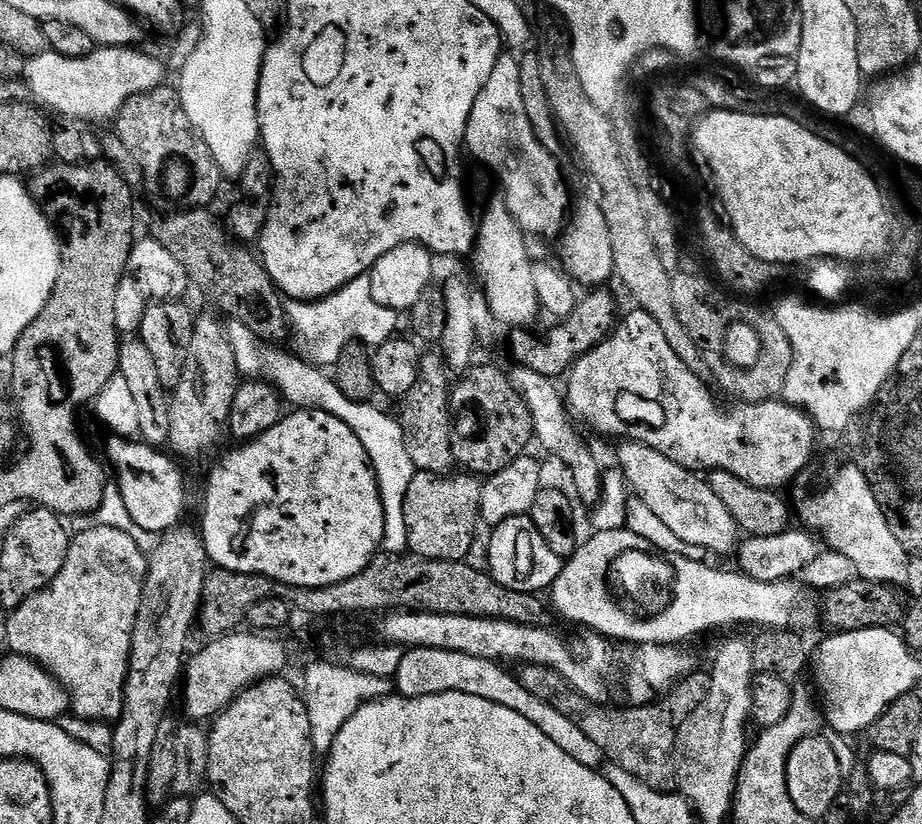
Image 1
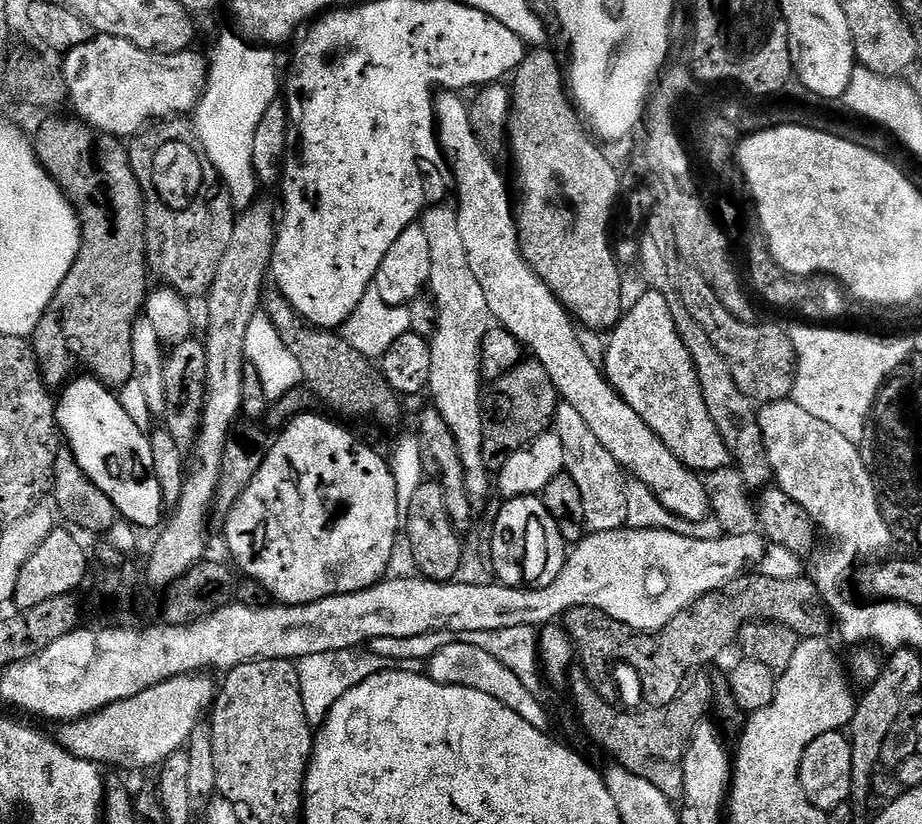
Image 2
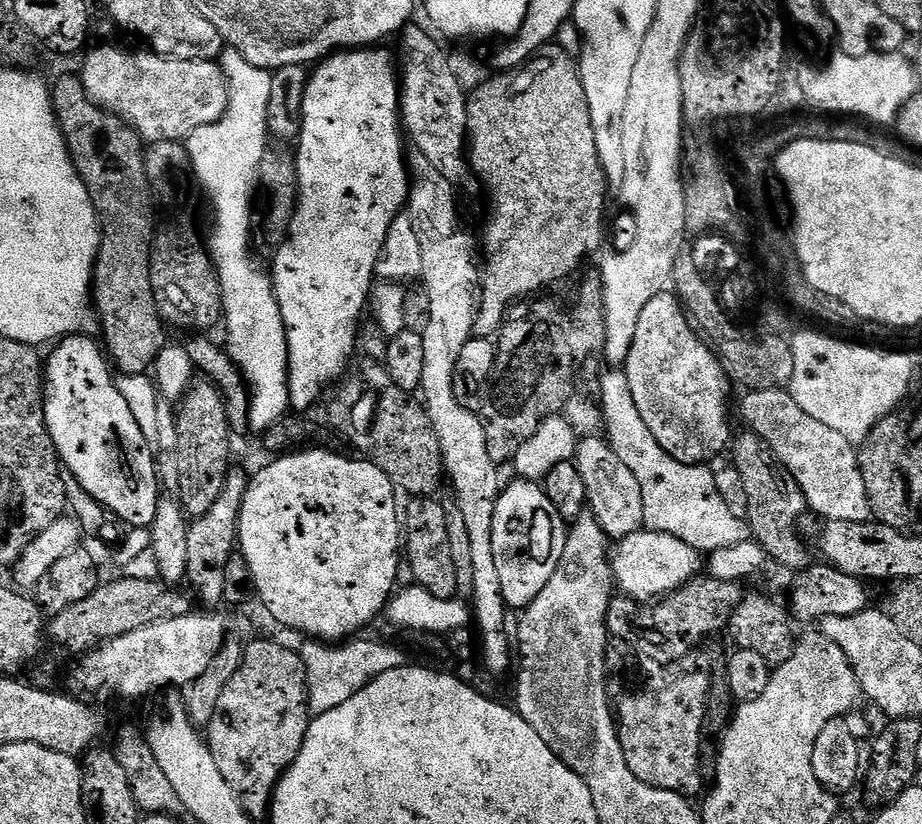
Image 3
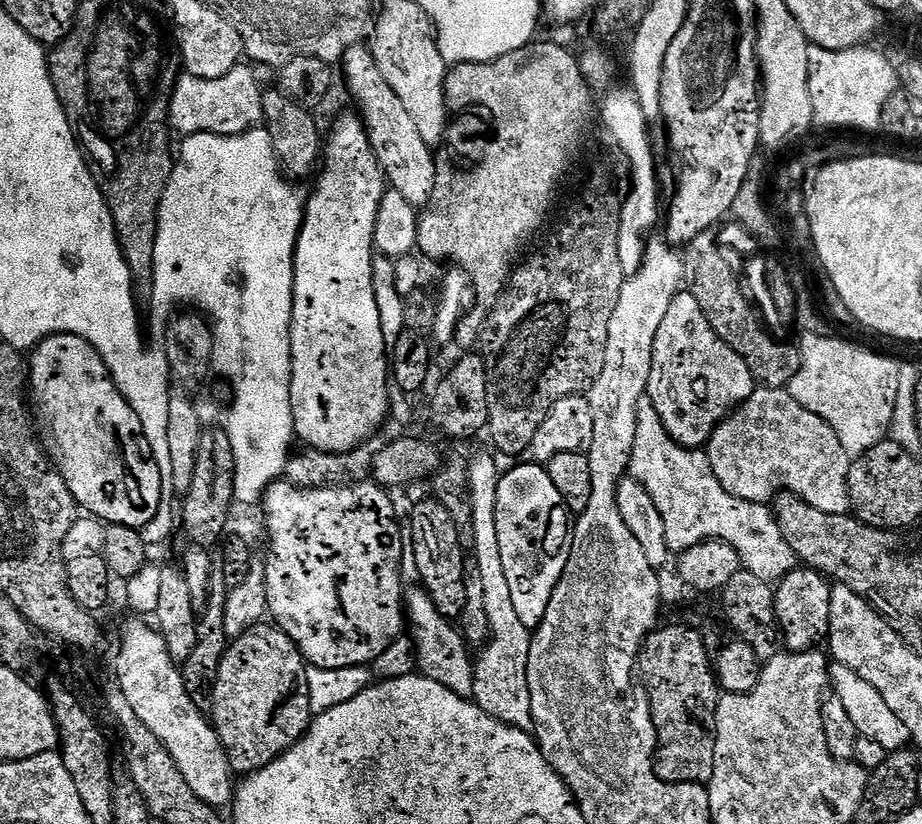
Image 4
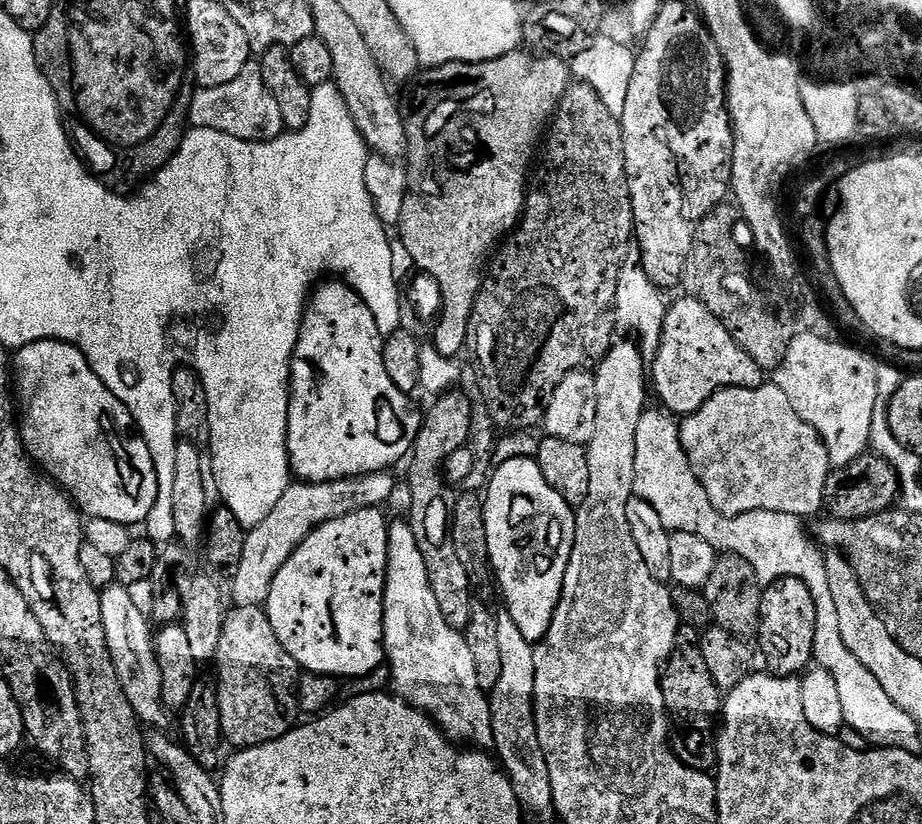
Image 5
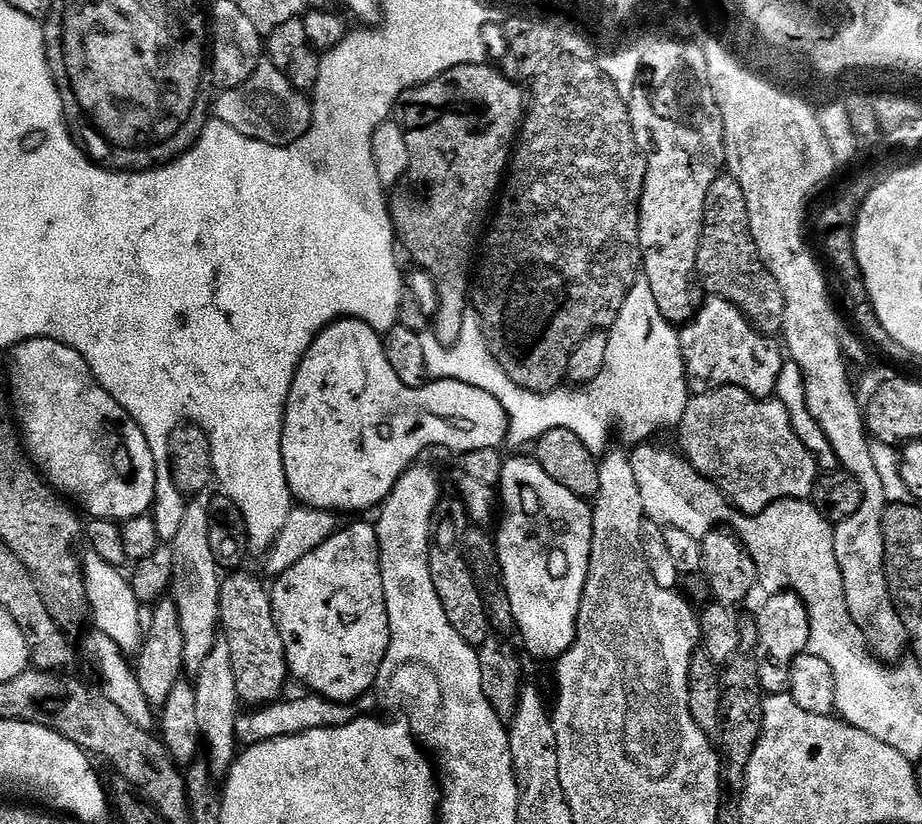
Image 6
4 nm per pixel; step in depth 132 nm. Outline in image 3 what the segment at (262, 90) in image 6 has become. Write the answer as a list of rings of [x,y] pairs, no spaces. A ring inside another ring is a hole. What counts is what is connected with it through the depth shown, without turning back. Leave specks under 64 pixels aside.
[[[108,44],[105,48],[96,48],[84,60],[84,69],[78,72],[78,79],[83,84],[89,100],[93,104],[99,106],[106,112],[112,113],[114,116],[119,116],[121,121],[132,125],[136,130],[136,134],[141,141],[149,144],[157,144],[163,140],[179,140],[181,142],[187,141],[188,135],[194,130],[198,130],[198,126],[206,126],[221,120],[228,109],[228,78],[224,71],[219,66],[216,60],[174,60],[171,56],[158,56],[151,50],[143,50],[144,52],[127,52],[124,48],[115,48],[114,45]]]

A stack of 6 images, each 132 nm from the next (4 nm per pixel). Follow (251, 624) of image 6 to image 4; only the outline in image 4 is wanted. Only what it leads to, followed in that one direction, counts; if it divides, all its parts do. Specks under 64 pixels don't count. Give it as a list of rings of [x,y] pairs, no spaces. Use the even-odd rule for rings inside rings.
[[[268,622],[254,625],[229,643],[220,660],[216,685],[212,687],[210,719],[233,773],[251,774],[262,770],[308,733],[314,719],[307,685],[308,667],[295,642],[282,629]]]

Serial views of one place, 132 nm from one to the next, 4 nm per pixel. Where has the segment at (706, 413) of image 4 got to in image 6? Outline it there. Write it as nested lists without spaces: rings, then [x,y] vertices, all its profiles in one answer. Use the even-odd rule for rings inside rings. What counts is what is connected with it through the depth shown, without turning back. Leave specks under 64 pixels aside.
[[[708,296],[700,305],[696,319],[683,325],[680,332],[680,349],[684,355],[684,370],[688,374],[689,385],[696,392],[707,392],[710,386],[734,386],[752,396],[771,397],[786,361],[781,345],[776,345],[776,342],[753,328],[752,323],[730,302]]]

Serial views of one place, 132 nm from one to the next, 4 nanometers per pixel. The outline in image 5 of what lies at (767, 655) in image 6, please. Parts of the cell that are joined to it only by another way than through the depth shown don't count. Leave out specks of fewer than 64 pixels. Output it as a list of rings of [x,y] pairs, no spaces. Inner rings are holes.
[[[786,576],[767,585],[764,593],[762,632],[763,635],[768,635],[768,648],[772,651],[772,664],[776,667],[773,669],[779,675],[795,677],[813,663],[818,647],[818,625],[822,620],[816,596],[817,593],[804,580],[793,576]]]

